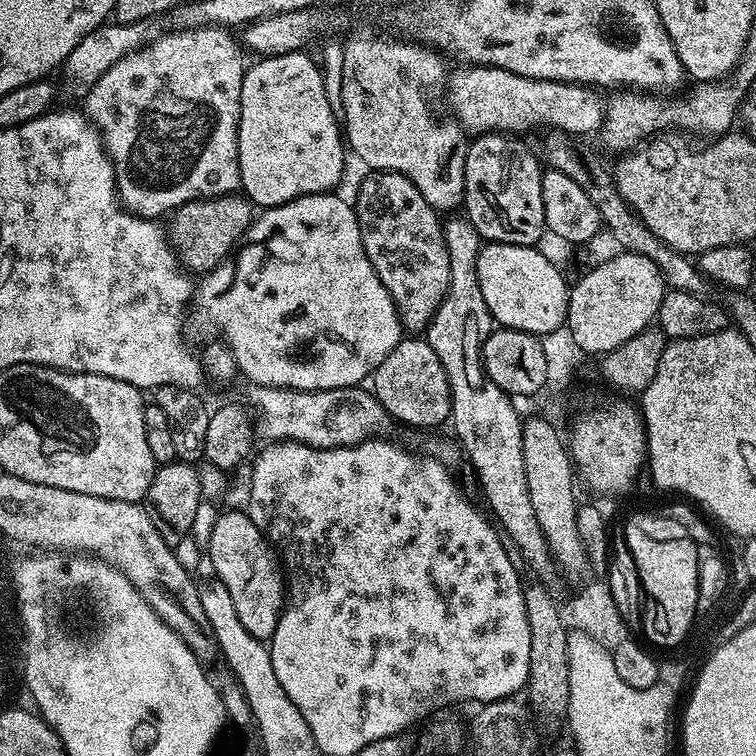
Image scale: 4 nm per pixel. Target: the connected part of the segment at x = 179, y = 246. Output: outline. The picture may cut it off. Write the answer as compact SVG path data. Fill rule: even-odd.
M240 194L210 196L207 200L186 202L171 213L170 219L172 221L166 224L166 237L177 261L189 273L207 274L233 254L236 243L253 222L254 208Z

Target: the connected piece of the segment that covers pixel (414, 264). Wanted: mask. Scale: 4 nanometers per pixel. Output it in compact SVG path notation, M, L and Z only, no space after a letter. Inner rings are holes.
M376 170L368 175L372 176L361 182L360 189L356 192L356 200L354 199L356 221L360 227L366 258L370 258L370 266L374 266L382 286L386 286L394 302L401 329L408 334L423 333L434 318L440 303L444 301L450 286L450 254L444 241L441 217L430 203L422 198L414 182L410 182L402 174Z

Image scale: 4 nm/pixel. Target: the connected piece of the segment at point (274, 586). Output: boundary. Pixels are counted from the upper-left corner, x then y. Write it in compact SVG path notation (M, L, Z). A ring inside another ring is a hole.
M221 511L217 515L206 546L206 560L212 563L214 576L230 590L242 626L255 639L271 641L286 599L286 577L277 549L268 543L267 536L258 530L258 526L254 526L247 511Z

